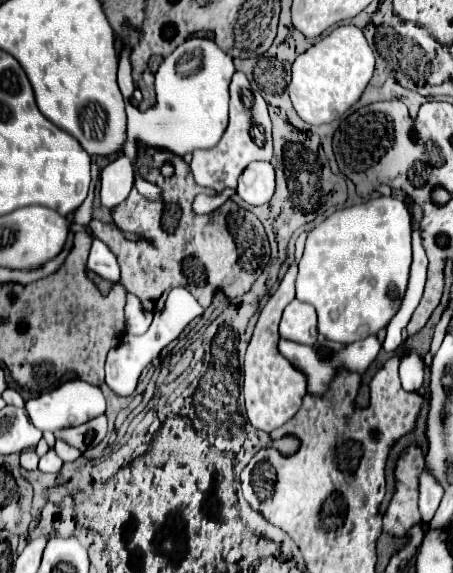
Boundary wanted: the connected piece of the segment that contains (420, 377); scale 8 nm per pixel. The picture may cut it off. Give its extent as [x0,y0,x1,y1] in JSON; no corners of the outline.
[399,357,425,391]

